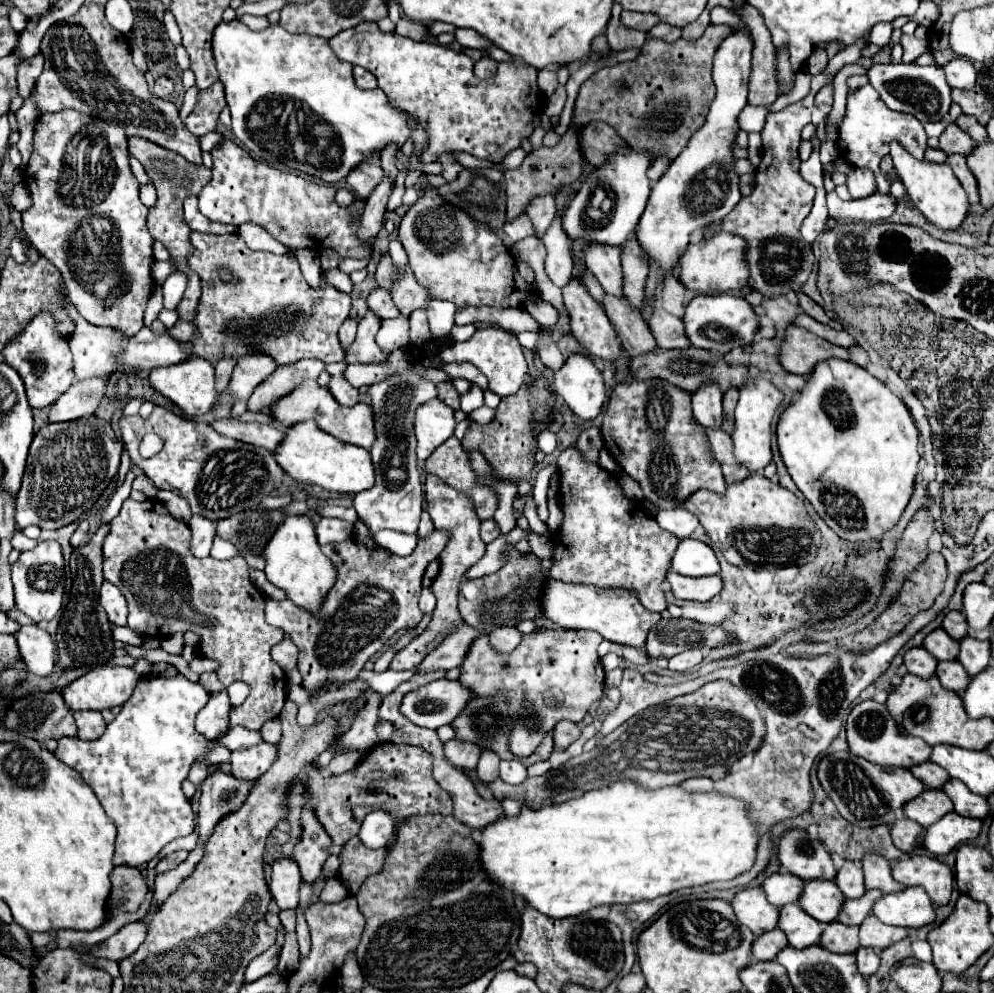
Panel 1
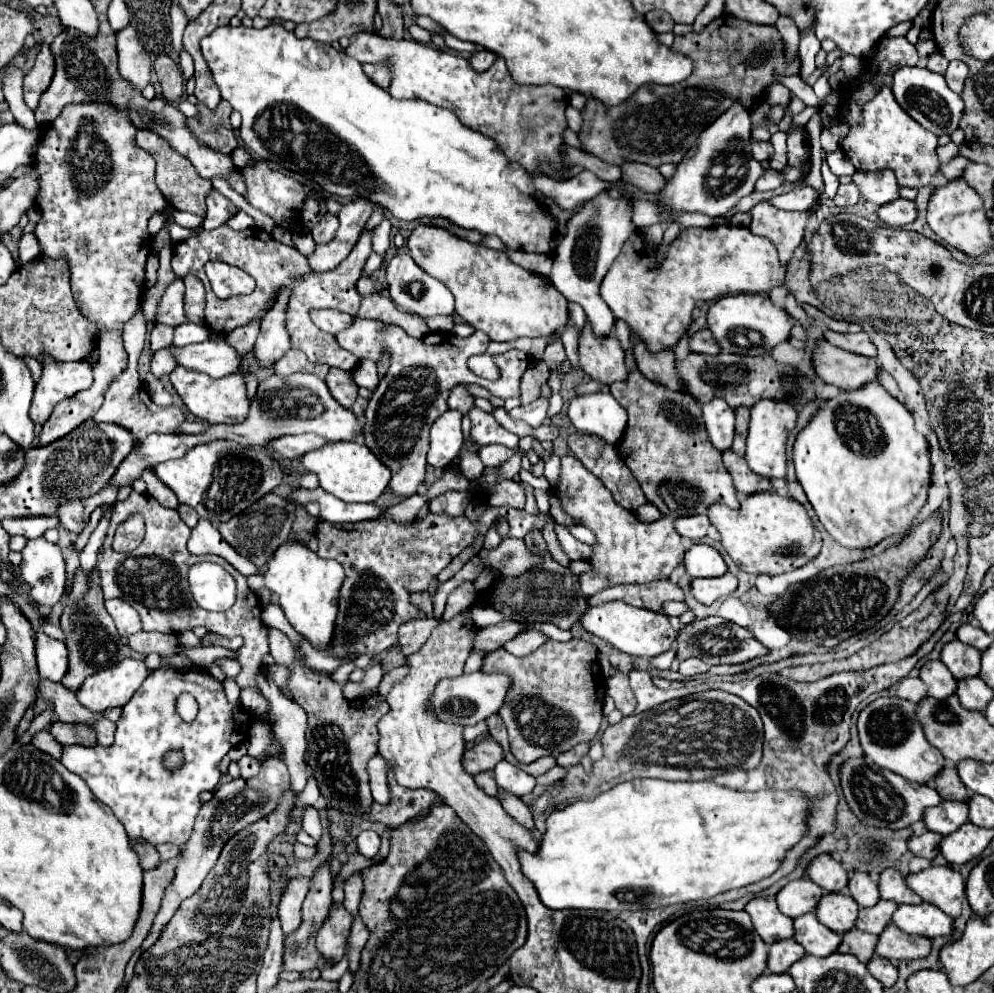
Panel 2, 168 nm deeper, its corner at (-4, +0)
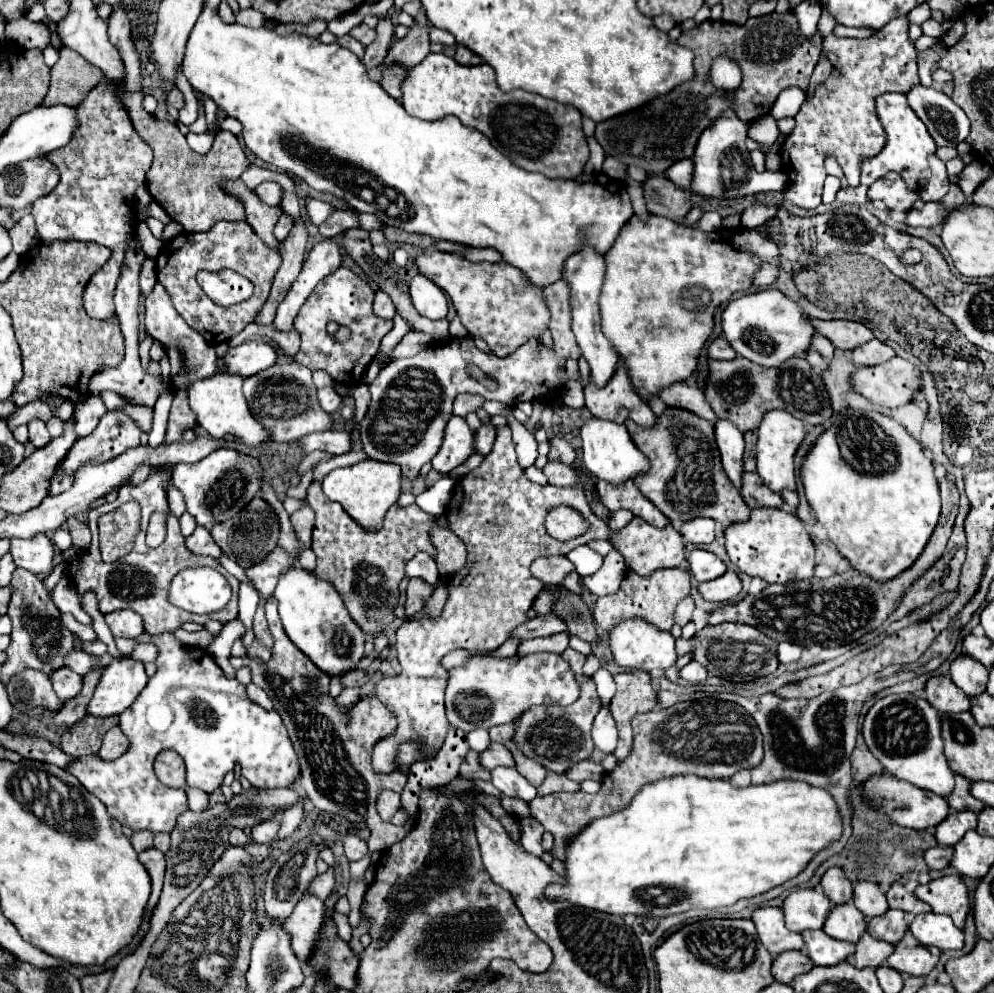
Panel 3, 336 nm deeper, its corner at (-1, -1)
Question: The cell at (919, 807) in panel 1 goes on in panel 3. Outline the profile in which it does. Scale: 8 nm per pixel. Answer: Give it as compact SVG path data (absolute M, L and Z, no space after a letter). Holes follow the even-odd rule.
M970 810L966 812L950 812L948 818L944 818L938 826L936 826L936 842L942 846L954 846L962 834L966 834L968 830L976 828L978 824L978 816Z

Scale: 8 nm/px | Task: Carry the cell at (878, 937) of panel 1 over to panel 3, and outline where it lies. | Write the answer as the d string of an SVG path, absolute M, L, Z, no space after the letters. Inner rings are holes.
M910 932L904 934L904 938L894 944L894 952L886 958L886 964L898 972L906 972L912 976L926 976L938 962L940 950L934 946L922 946L910 936Z

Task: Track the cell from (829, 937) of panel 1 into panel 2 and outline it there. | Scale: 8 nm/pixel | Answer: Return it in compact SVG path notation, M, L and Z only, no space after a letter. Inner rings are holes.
M851 929L843 935L843 943L839 947L841 953L851 953L855 955L861 963L869 963L869 959L875 955L875 945L877 945L877 935L863 933L859 929Z

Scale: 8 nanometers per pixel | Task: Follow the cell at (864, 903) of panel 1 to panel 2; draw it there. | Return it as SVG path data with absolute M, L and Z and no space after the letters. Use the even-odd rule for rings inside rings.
M881 899L875 907L867 907L867 909L859 911L859 919L857 919L855 927L861 931L867 931L867 933L873 933L873 935L881 935L881 931L891 923L893 911L897 907L899 907L897 903Z

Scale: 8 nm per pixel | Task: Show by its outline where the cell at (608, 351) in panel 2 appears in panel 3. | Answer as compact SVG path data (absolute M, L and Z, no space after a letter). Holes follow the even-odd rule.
M616 368L614 376L602 388L598 388L592 382L592 378L588 378L584 396L586 396L586 408L594 416L602 416L614 422L624 422L626 418L632 418L636 424L642 426L650 426L656 420L648 404L630 386L624 368Z

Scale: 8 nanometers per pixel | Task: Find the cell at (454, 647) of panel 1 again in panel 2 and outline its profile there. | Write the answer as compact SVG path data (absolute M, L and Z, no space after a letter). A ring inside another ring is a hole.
M501 621L497 625L489 625L479 631L475 641L475 651L495 651L501 649L509 639L517 637L523 629L529 629L529 625L517 623L517 621Z

